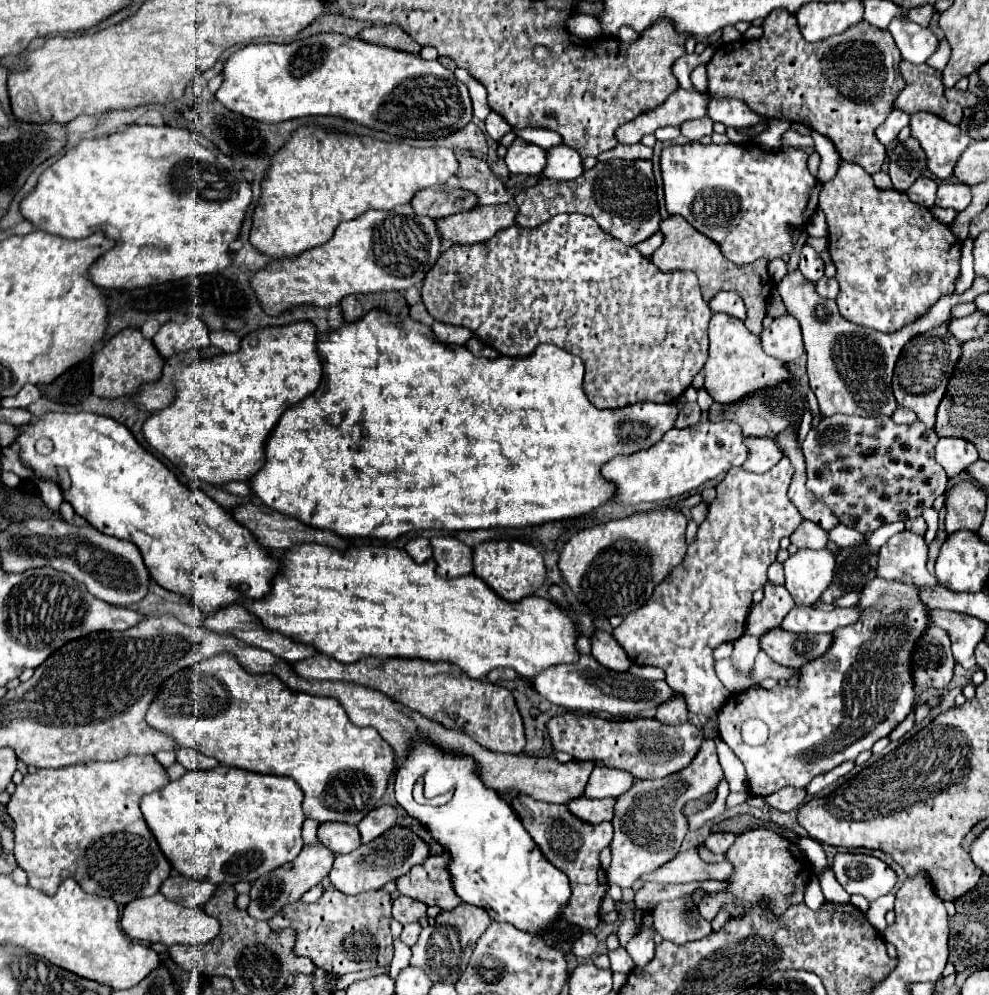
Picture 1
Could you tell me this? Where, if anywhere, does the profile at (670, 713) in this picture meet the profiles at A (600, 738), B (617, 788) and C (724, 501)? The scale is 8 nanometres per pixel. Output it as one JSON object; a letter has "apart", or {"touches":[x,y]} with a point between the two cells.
{"A":{"touches":[670,723]},"B":"apart","C":{"touches":[684,701]}}

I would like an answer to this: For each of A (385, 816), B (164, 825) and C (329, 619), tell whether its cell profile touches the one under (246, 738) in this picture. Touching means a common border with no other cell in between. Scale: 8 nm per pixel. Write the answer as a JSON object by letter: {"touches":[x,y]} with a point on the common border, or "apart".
{"A":{"touches":[367,814]},"B":{"touches":[272,774]},"C":"apart"}

